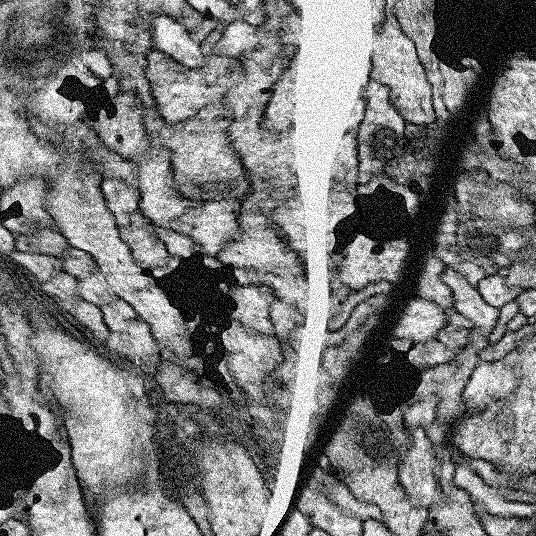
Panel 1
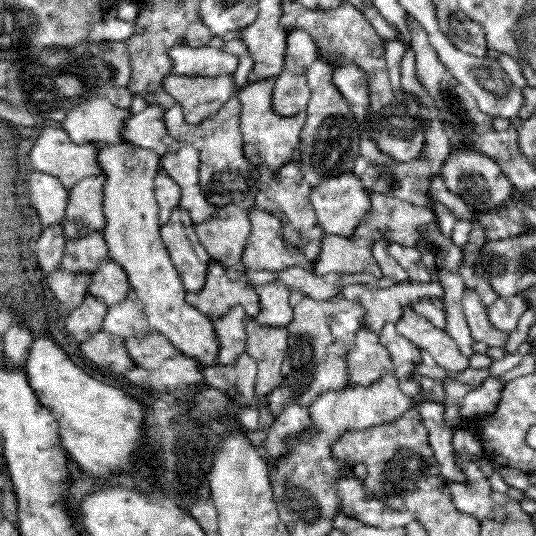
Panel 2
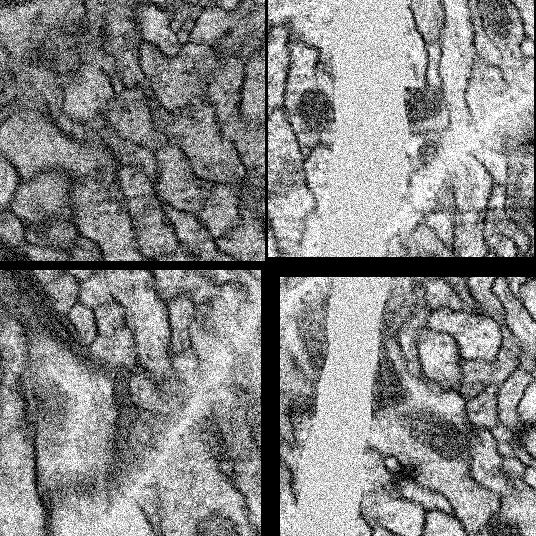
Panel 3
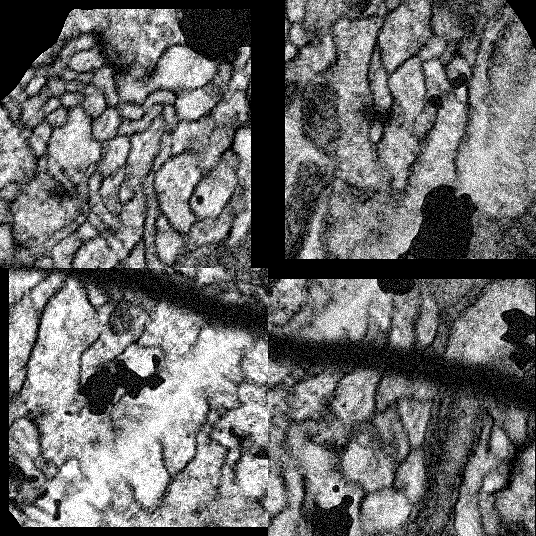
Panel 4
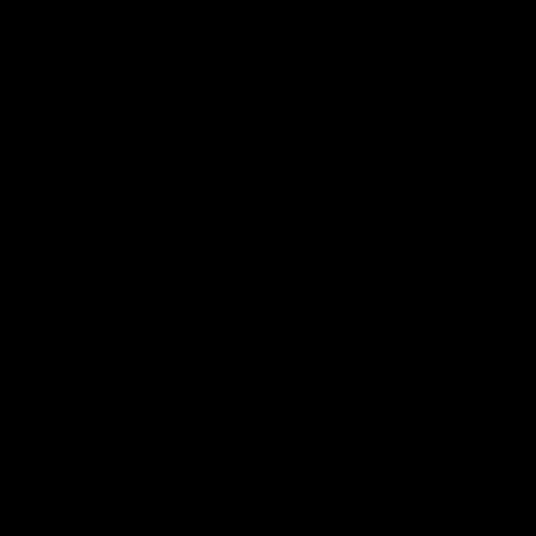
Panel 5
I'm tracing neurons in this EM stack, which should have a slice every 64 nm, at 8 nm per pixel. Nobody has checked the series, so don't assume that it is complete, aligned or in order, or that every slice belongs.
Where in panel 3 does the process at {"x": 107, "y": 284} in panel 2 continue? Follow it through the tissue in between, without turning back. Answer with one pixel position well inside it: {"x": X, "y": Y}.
{"x": 86, "y": 255}

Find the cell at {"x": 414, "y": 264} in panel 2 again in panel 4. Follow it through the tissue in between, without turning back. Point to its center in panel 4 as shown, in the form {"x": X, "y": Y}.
{"x": 135, "y": 263}

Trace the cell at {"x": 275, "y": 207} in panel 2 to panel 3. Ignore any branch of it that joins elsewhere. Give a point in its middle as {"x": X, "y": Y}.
{"x": 286, "y": 211}

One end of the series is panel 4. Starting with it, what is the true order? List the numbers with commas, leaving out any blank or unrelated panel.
4, 3, 1, 2

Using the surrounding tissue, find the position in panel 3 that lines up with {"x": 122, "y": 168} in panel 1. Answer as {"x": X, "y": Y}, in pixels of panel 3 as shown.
{"x": 137, "y": 153}

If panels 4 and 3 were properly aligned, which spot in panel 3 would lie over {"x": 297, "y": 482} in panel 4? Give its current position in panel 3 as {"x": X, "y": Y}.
{"x": 72, "y": 132}

